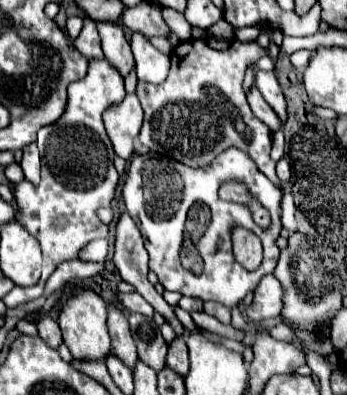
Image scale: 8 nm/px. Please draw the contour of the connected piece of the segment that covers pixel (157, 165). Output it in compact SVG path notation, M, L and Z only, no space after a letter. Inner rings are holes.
M228 149L224 151L222 155L218 155L214 159L212 165L204 167L204 169L190 169L186 165L180 165L172 159L166 159L166 157L146 157L146 155L134 155L134 159L130 161L130 169L128 169L128 177L126 177L126 183L124 183L124 189L122 189L122 195L124 195L124 203L126 203L126 211L128 215L132 217L132 221L138 225L142 237L144 237L144 243L146 243L146 251L150 253L150 271L156 273L158 281L162 283L164 289L168 291L178 291L186 297L198 297L202 301L218 301L222 303L224 307L232 309L236 307L250 291L256 289L258 281L266 275L266 273L272 273L274 267L276 267L276 261L278 261L278 255L280 255L280 249L274 245L274 239L278 237L280 233L280 199L282 199L282 191L264 175L258 171L258 167L254 165L254 161L238 151L238 149ZM226 179L240 179L248 185L248 189L252 191L252 195L256 195L256 199L268 207L270 215L272 215L272 225L270 229L262 229L254 223L248 207L244 205L238 205L238 203L226 203L226 201L220 201L218 197L218 187L226 181ZM204 205L208 207L208 225L204 229ZM234 225L242 225L246 229L252 229L262 245L264 245L264 261L262 261L262 267L256 269L256 271L246 271L232 255L232 241L230 241L230 229ZM182 257L188 257L188 267L182 263Z

